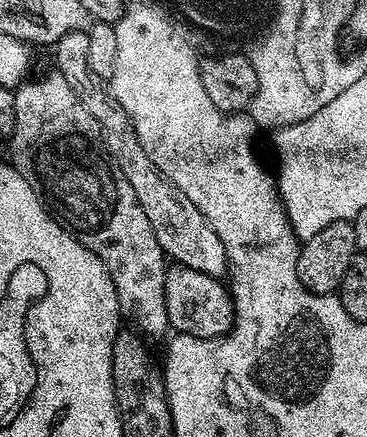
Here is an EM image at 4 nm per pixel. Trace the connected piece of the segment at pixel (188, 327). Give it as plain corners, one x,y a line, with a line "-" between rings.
174,264
166,270
166,305
171,329
183,336
216,340
225,336
234,326
234,301
229,287
221,279
183,264

